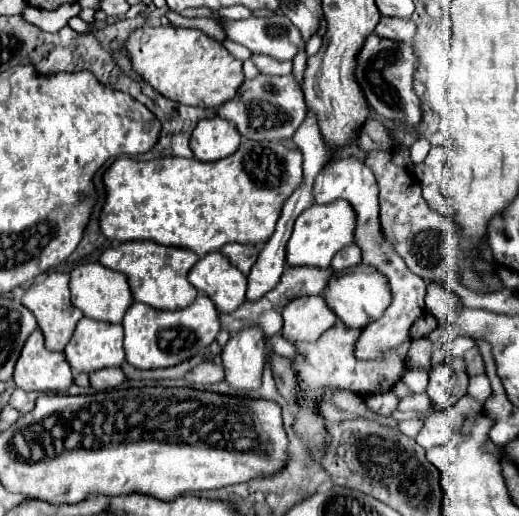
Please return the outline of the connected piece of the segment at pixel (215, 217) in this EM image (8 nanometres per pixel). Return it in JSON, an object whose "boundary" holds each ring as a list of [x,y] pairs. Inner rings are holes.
{"boundary":[[[243,140],[239,150],[233,156],[227,156],[223,160],[217,162],[199,162],[195,158],[155,158],[149,162],[141,162],[141,160],[133,160],[133,158],[119,158],[111,164],[111,168],[105,172],[103,176],[105,188],[107,188],[107,200],[103,206],[103,214],[101,214],[101,232],[109,238],[109,240],[119,240],[119,242],[129,242],[129,240],[153,240],[157,244],[163,246],[175,246],[175,248],[185,248],[195,252],[197,256],[205,256],[209,252],[217,252],[223,248],[223,244],[249,244],[249,246],[261,246],[265,244],[271,234],[275,232],[275,224],[279,220],[279,212],[287,200],[287,196],[291,196],[291,192],[295,192],[295,188],[299,188],[299,184],[303,184],[303,156],[297,148],[289,148],[283,142],[255,142],[255,140]]]}

